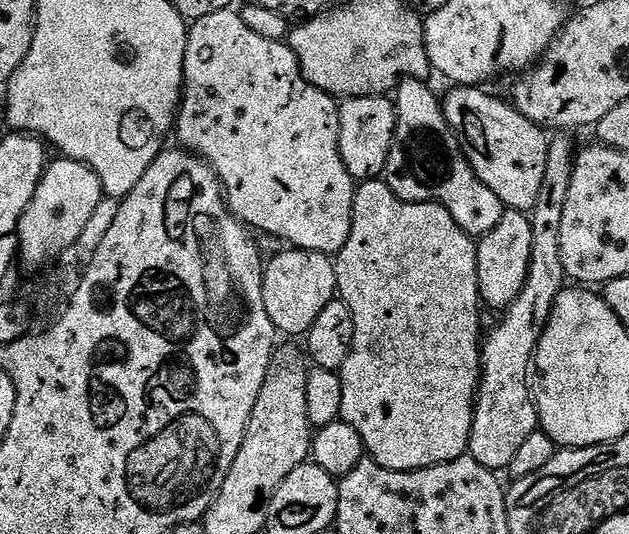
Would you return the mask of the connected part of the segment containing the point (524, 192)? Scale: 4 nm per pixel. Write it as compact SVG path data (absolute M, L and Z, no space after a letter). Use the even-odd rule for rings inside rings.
M461 85L452 90L448 97L442 98L443 114L449 127L457 135L457 139L461 143L461 151L465 151L474 173L501 199L507 209L531 212L537 203L542 180L545 179L546 160L548 159L547 142L549 137L543 126L535 125L529 119L525 119L525 115L521 115L521 111L517 111L515 106L504 98L503 102L501 98L486 93L486 88Z

